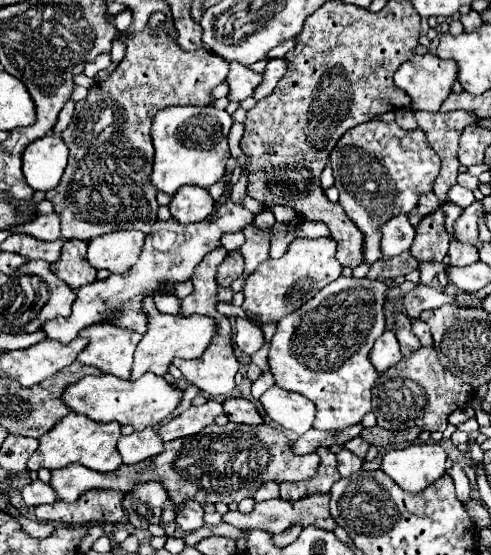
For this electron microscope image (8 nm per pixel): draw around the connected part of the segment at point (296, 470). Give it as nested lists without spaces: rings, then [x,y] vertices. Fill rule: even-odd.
[[[228,422],[226,426],[212,424],[196,436],[166,442],[164,452],[160,456],[144,460],[136,466],[122,464],[114,472],[92,472],[82,464],[70,464],[68,468],[52,472],[50,486],[54,488],[58,500],[76,502],[80,494],[92,488],[128,492],[140,480],[144,482],[156,480],[168,490],[174,504],[180,504],[182,500],[196,500],[200,504],[216,504],[216,502],[230,504],[254,496],[254,492],[270,480],[296,482],[296,480],[308,480],[316,474],[316,464],[320,462],[316,452],[296,456],[288,448],[288,444],[290,444],[288,436],[282,430],[272,428],[268,424],[260,426],[244,426],[234,422]]]

